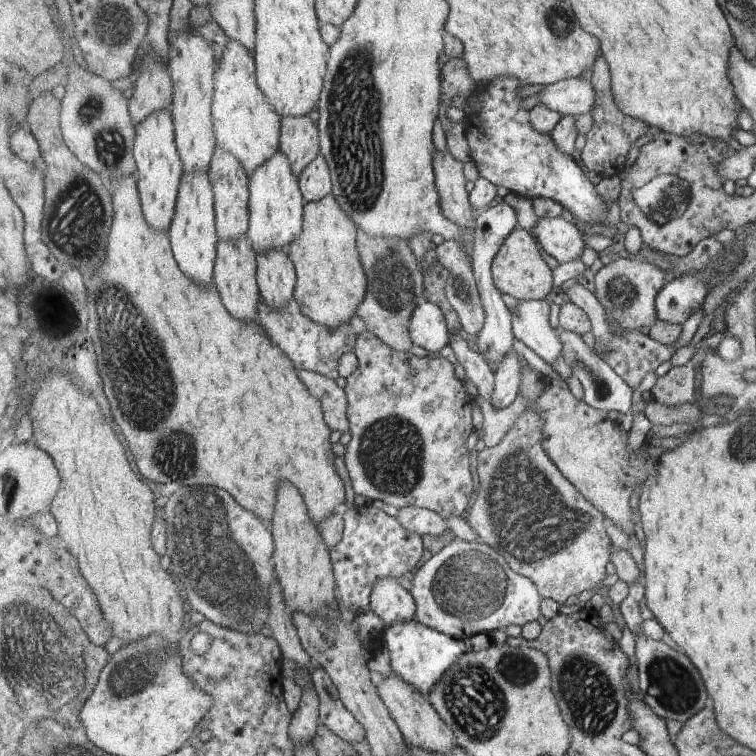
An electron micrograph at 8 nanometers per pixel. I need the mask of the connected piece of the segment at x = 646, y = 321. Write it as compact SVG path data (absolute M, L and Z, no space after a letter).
M623 254L613 262L600 265L594 275L593 294L603 302L610 312L615 323L619 323L619 329L623 331L639 330L645 326L652 326L658 318L656 298L666 285L663 282L665 270L649 263L646 260L633 260L633 256Z

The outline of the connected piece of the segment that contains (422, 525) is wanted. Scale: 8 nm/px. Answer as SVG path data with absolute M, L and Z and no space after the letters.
M407 506L398 510L397 519L409 532L423 535L439 535L448 531L445 517L428 507Z

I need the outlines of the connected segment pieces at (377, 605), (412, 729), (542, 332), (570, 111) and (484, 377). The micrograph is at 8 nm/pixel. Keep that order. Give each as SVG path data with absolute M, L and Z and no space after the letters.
M388 575L375 582L372 592L372 611L387 624L407 622L416 618L417 605L410 590L406 590L395 576Z
M393 672L385 678L385 682L380 684L378 690L387 704L391 716L399 724L407 742L442 755L449 755L455 748L455 732L451 730L451 726L447 726L443 722L443 718L429 700L429 696L421 694L415 686L411 686L411 682L407 682L405 678L401 678Z
M544 299L519 300L512 311L512 325L516 338L552 367L561 356L564 338L558 328L551 328L555 318L549 306Z
M571 78L547 85L540 91L540 104L562 116L581 116L592 113L597 106L597 92L592 81Z
M462 334L452 335L450 346L456 353L456 360L464 367L465 376L475 384L479 395L492 403L496 385L495 373L489 368L484 356Z

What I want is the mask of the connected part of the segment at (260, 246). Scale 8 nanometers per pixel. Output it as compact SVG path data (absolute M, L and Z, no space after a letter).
M281 150L250 176L250 229L245 235L254 243L257 255L271 250L289 252L291 244L303 234L307 202L299 179L291 160Z

